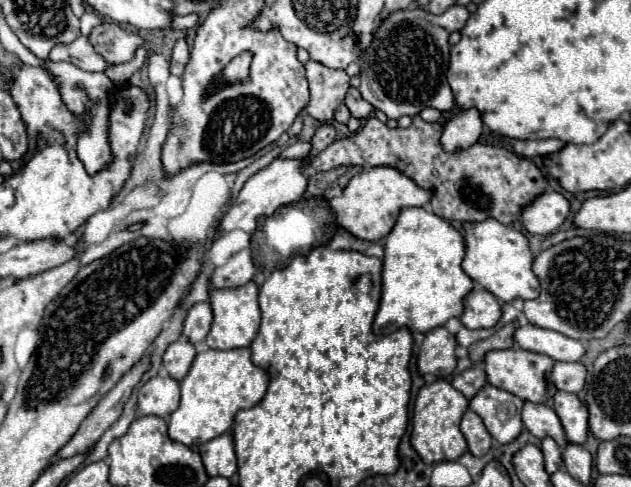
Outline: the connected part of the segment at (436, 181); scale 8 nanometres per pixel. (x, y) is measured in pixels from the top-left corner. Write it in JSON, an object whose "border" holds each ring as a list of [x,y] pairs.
{"border":[[[418,115],[412,117],[412,125],[408,129],[388,127],[386,123],[378,121],[376,117],[368,117],[364,125],[350,137],[338,139],[320,151],[316,157],[310,157],[312,143],[310,141],[296,141],[288,149],[280,153],[280,157],[296,157],[296,159],[310,159],[310,165],[316,171],[330,171],[334,167],[378,167],[388,165],[400,169],[408,175],[416,185],[424,189],[434,189],[434,197],[430,205],[434,213],[448,219],[448,221],[486,221],[496,219],[502,225],[512,225],[524,207],[528,207],[538,195],[542,195],[548,187],[546,177],[542,175],[540,167],[526,157],[520,157],[504,147],[476,143],[466,151],[448,153],[442,149],[440,143],[442,123],[426,123]]]}

